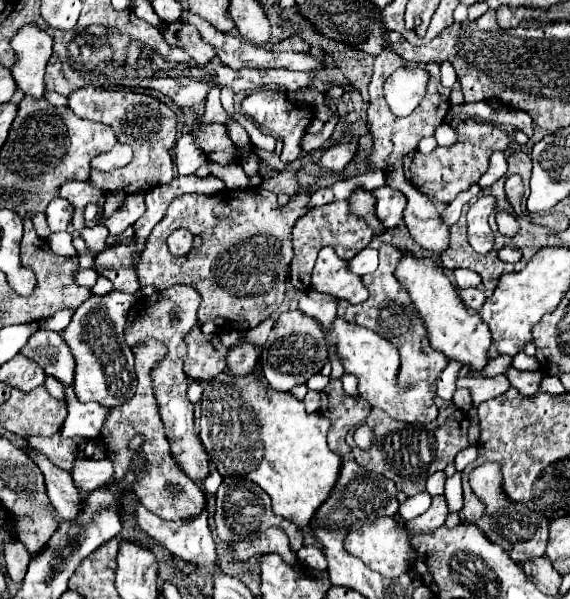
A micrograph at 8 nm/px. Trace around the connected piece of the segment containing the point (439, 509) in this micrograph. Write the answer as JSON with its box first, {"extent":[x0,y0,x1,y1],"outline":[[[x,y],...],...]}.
{"extent":[406,494,448,532],"outline":[[[440,494],[440,496],[432,498],[432,506],[422,516],[418,516],[414,520],[408,520],[406,528],[408,530],[416,530],[416,532],[432,532],[432,530],[436,530],[438,526],[444,524],[446,516],[448,516],[446,496]]]}

